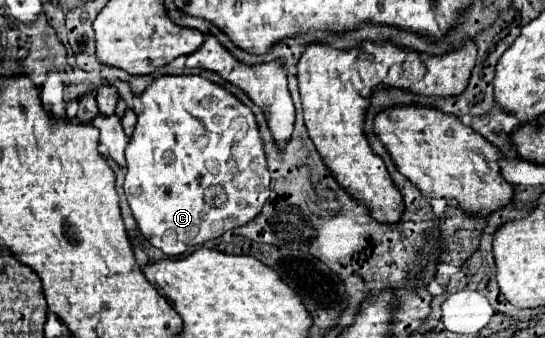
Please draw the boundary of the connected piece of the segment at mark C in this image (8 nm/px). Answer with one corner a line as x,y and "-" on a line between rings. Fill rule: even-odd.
179,75
179,77
159,77
155,79
147,91
141,95
141,103
143,103
143,113
137,117
137,127
133,137
129,139
127,145
127,173
125,173
125,195
127,201
131,205
133,217
137,221
137,227
141,231
141,235
157,249
161,249
167,257
179,257
187,251
191,251
191,247
203,245
205,241
217,239
221,237
225,231
231,231
239,225
249,223
251,219
255,219
261,213
261,207
267,203
271,187
269,187
269,171
267,171
267,159
263,153
263,141
259,137
259,129
255,123
255,117
251,113
251,109
247,105
243,105
237,97
233,97
231,93
227,93
223,87
207,81
201,75

